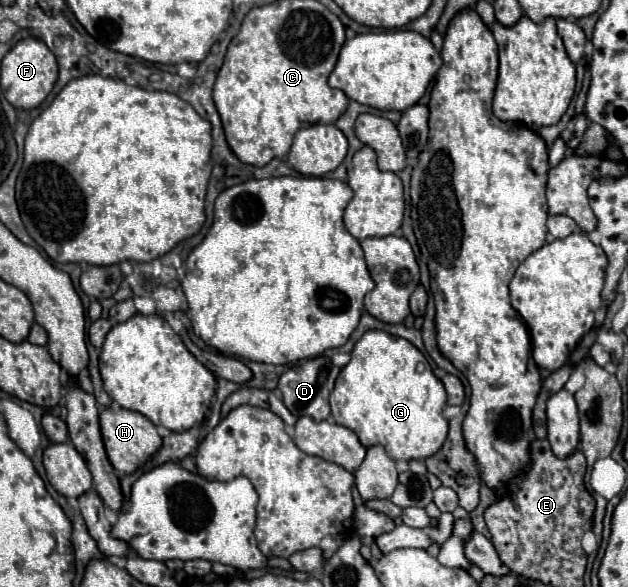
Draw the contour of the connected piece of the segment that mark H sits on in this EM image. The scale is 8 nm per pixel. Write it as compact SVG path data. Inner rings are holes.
M108 407L104 413L100 413L100 429L102 429L102 439L106 445L108 459L120 475L132 475L162 447L162 437L156 433L154 423L150 423L144 415L136 411Z

